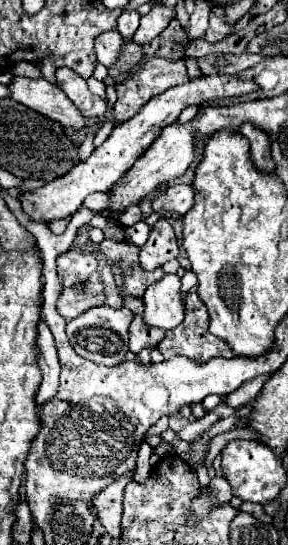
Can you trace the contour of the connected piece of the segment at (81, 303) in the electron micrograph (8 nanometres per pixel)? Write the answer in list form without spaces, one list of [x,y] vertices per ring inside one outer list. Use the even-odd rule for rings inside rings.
[[[90,224],[80,226],[78,236],[76,236],[74,244],[70,246],[70,250],[60,254],[58,260],[56,260],[58,278],[62,280],[62,294],[58,298],[56,308],[58,308],[60,316],[64,316],[66,320],[72,320],[72,318],[80,316],[82,312],[86,312],[94,306],[122,308],[124,306],[124,296],[122,294],[128,294],[132,298],[142,298],[146,288],[164,276],[162,268],[146,272],[140,266],[140,262],[138,262],[140,248],[136,244],[132,244],[128,240],[116,242],[116,240],[108,240],[108,238],[104,238],[100,244],[94,244],[90,240],[90,230],[92,230]],[[86,244],[94,244],[96,252],[80,252],[80,246],[86,246]],[[114,266],[120,266],[120,270],[122,270],[122,276],[124,276],[124,286],[122,288],[118,288],[116,280],[114,280],[114,272],[112,272]]]

